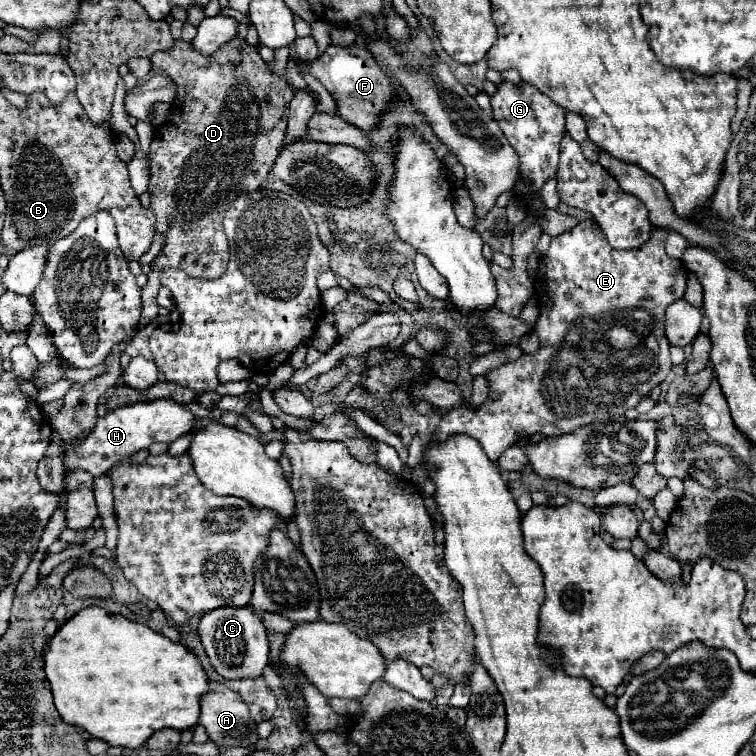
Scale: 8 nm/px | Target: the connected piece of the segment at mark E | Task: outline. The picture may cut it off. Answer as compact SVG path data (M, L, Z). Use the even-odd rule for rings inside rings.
M582 220L578 222L574 228L566 230L564 234L552 238L552 244L548 248L548 252L540 258L540 268L538 268L538 274L536 274L536 296L538 296L538 302L540 302L540 318L534 326L534 332L538 334L540 338L540 348L538 352L534 354L524 354L520 356L518 360L514 362L508 362L504 366L500 366L498 370L492 370L492 372L486 372L486 378L490 382L490 394L486 398L486 402L476 408L476 410L450 410L442 416L438 428L434 430L434 436L438 440L444 440L448 438L450 434L468 434L472 438L476 438L484 452L488 454L490 460L498 460L500 454L512 446L516 442L518 436L514 434L536 434L536 432L542 432L546 436L562 436L562 434L568 434L568 432L574 432L576 428L580 426L586 426L586 424L592 424L596 420L600 420L602 416L610 416L610 414L618 414L622 416L626 410L630 408L636 408L638 402L642 398L646 398L650 394L650 390L658 384L664 382L664 378L670 374L672 370L672 364L670 364L670 342L666 340L666 334L664 334L664 322L666 322L666 308L678 300L678 298L684 298L684 292L686 292L686 282L688 282L688 270L686 266L682 264L682 260L676 260L676 258L670 258L664 250L664 244L666 244L666 236L668 232L662 230L662 228L654 228L654 232L650 232L650 240L642 246L642 248L634 248L634 250L614 250L606 236L600 232L600 226L594 222L594 220Z

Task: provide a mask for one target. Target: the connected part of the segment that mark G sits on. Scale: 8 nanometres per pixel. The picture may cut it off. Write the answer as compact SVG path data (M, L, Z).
M502 82L498 92L492 96L494 118L506 134L510 146L520 156L520 176L534 182L534 186L542 186L548 178L552 178L558 170L558 154L560 140L564 136L564 110L552 104L546 96L542 96L536 88L516 86L512 82Z

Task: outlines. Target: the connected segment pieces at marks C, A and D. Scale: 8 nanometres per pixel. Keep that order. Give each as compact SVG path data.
M216 608L202 616L198 626L204 650L214 666L214 670L226 680L258 678L268 664L268 638L266 628L258 614L250 608Z
M210 682L210 690L200 696L200 724L218 746L252 746L258 740L256 722L250 718L240 694L220 682Z
M242 36L222 44L212 56L192 56L188 50L178 50L178 44L170 52L158 52L152 56L152 72L168 74L176 88L176 100L172 102L172 116L166 124L156 128L150 146L150 210L156 214L156 234L164 236L164 248L152 262L146 286L142 286L142 320L134 334L158 318L156 296L160 290L160 274L166 268L184 270L190 276L214 280L226 272L228 264L228 240L222 228L226 208L242 192L258 190L266 180L274 158L284 142L286 112L294 96L288 82L272 72L270 64L262 60L260 48L250 46Z

